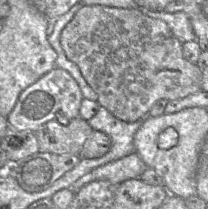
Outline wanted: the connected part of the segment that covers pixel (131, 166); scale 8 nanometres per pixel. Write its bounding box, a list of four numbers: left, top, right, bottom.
[71,152,147,191]

